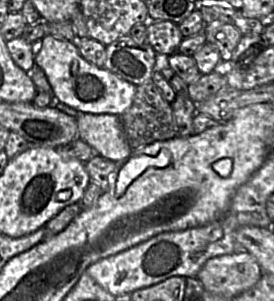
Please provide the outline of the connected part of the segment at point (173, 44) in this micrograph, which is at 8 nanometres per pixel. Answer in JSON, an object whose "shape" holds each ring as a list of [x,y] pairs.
{"shape":[[[156,21],[147,24],[147,43],[152,46],[156,54],[177,53],[183,38],[179,26],[171,21]]]}

